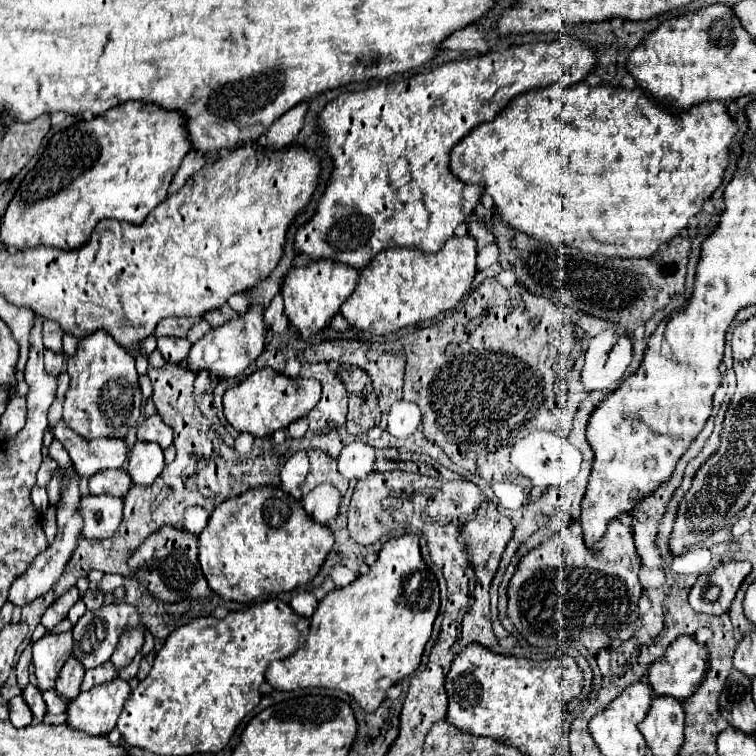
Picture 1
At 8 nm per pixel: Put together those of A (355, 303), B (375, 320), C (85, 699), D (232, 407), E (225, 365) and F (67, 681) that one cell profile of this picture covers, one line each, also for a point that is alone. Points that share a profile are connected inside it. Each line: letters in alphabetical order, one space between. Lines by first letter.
A B
C
D
E
F

